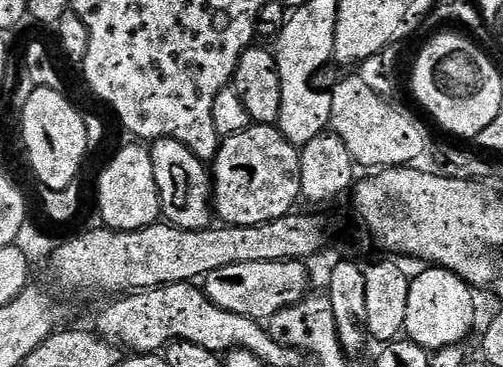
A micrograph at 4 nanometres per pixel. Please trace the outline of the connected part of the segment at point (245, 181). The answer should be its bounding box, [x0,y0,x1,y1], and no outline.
[212,123,302,226]

